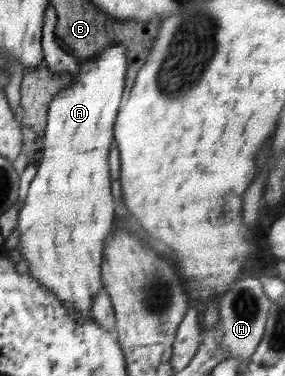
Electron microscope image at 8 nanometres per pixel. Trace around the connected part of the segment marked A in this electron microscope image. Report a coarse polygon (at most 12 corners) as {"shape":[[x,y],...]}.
{"shape":[[126,47],[49,105],[19,212],[29,274],[74,312],[103,290]]}

